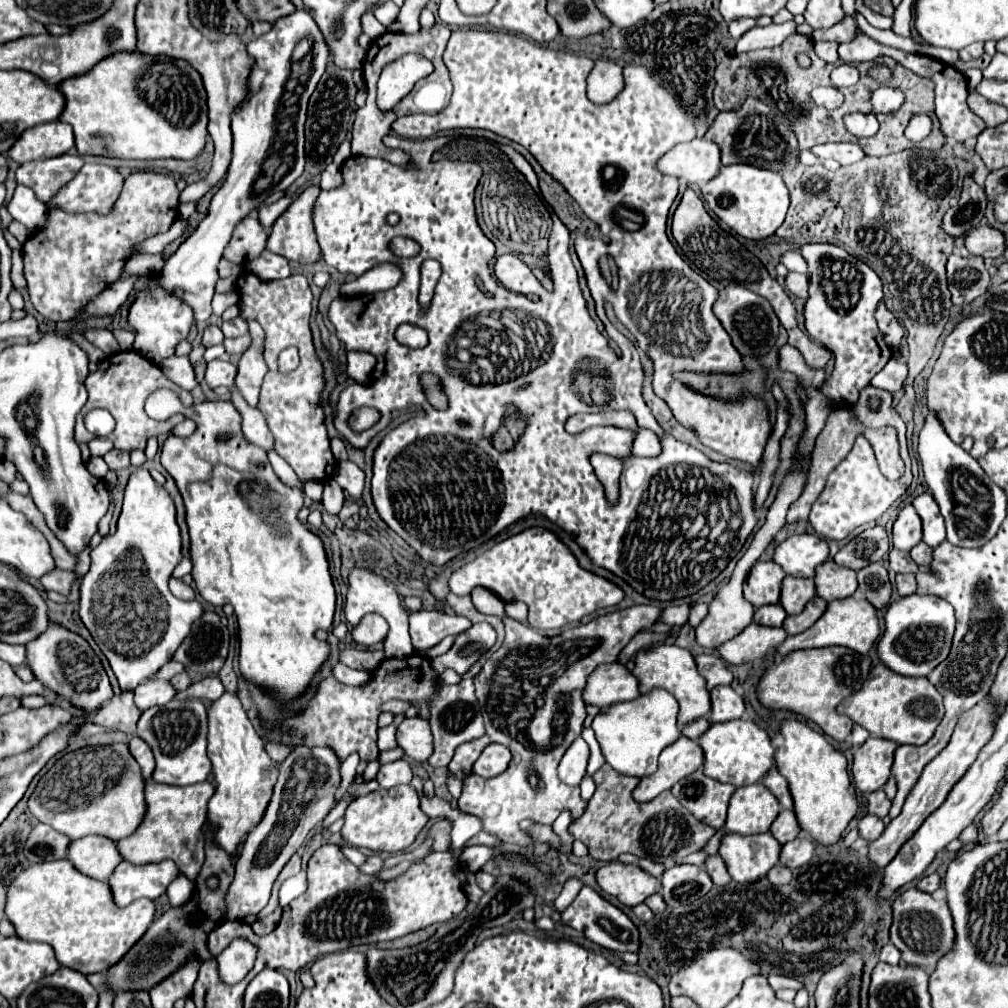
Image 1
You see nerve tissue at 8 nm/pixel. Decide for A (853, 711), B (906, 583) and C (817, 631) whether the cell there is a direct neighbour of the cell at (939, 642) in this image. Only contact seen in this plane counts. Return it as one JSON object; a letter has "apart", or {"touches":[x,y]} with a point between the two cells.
{"A":{"touches":[899,673]},"B":{"touches":[908,594]},"C":{"touches":[878,638]}}

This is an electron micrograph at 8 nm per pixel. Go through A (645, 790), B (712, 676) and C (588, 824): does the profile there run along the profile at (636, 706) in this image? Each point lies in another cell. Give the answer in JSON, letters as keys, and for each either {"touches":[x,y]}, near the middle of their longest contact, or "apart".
{"A":{"touches":[659,757]},"B":"apart","C":{"touches":[616,770]}}

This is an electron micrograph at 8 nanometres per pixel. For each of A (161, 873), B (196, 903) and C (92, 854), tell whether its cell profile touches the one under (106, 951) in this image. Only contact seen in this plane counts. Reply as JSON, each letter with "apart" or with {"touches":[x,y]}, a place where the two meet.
{"A":{"touches":[129,903]},"B":{"touches":[130,948]},"C":{"touches":[84,873]}}

